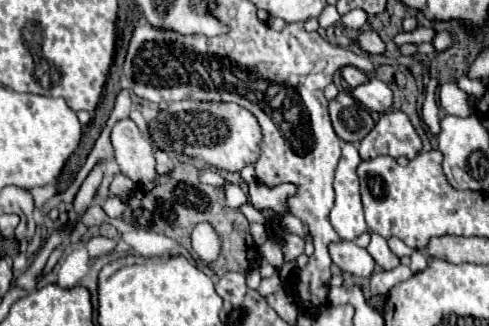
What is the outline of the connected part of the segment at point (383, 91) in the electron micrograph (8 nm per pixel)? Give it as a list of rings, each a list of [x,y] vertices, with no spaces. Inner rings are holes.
[[[370,78],[368,82],[352,88],[350,92],[358,102],[362,102],[364,106],[368,106],[370,110],[376,112],[388,112],[392,106],[392,90],[380,82],[378,78]]]

